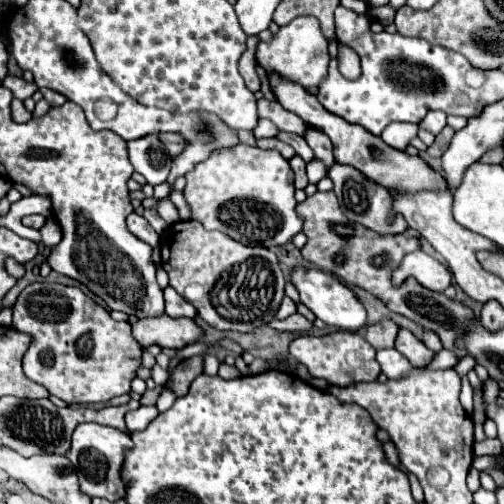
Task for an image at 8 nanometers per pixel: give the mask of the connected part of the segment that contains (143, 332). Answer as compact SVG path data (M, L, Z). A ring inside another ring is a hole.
M162 314L158 318L142 318L132 326L132 336L142 348L158 344L160 348L184 348L204 338L204 330L192 318L170 318Z

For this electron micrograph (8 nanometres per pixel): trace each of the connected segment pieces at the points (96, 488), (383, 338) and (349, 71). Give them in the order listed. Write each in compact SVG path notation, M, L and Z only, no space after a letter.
M94 422L76 426L72 434L72 446L70 446L68 458L78 470L82 494L90 498L106 498L106 500L122 498L124 482L120 480L120 466L124 460L124 448L130 448L130 446L132 446L132 440L122 430L114 430L110 426L98 426Z
M390 320L378 322L368 326L366 330L366 340L376 348L376 350L384 350L384 348L394 348L394 340L398 334L398 326Z
M338 46L338 60L340 60L340 74L348 80L356 80L360 76L360 58L348 46Z

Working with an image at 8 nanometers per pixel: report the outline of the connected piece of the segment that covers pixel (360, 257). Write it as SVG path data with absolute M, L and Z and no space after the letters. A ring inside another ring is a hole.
M316 192L314 196L308 196L304 202L296 206L298 216L304 220L302 232L306 234L308 242L300 250L304 260L316 264L324 272L332 272L340 276L344 282L354 284L376 298L380 298L392 312L398 312L422 328L434 330L442 346L450 352L454 352L458 358L466 356L464 350L454 346L454 340L458 334L464 332L466 322L474 318L474 312L468 306L462 306L458 300L448 300L440 292L432 292L424 286L420 286L414 278L406 278L402 286L394 286L392 272L400 266L402 258L414 250L420 248L418 238L406 238L404 234L374 234L374 230L366 230L364 226L354 226L348 222L348 218L342 214L336 194L334 192Z

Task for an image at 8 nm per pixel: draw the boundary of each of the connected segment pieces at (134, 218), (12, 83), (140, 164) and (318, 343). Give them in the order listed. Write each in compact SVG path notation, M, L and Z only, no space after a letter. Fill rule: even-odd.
M132 212L132 214L126 218L126 226L128 226L128 230L130 230L134 236L138 236L140 240L144 240L144 242L150 244L152 248L160 246L160 236L156 234L156 230L146 222L146 218L138 216L136 212Z
M10 74L2 80L2 86L8 88L14 94L14 98L18 98L18 100L26 100L38 90L36 84L28 84L24 78L16 78L16 76L10 76Z
M154 134L128 142L128 158L134 170L140 172L150 186L164 182L170 174L170 154Z
M338 330L326 336L298 336L290 344L290 356L304 364L314 378L324 378L336 386L348 386L354 382L372 382L380 374L376 350L358 332Z

